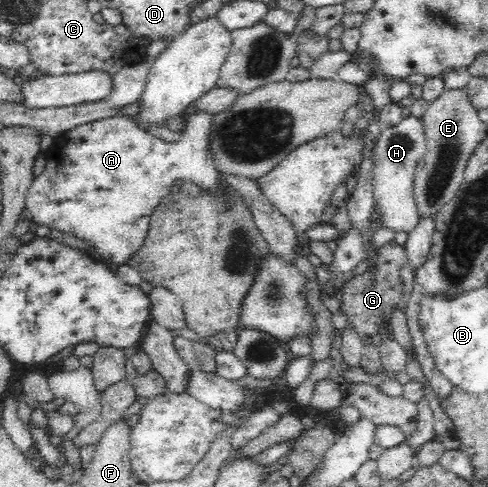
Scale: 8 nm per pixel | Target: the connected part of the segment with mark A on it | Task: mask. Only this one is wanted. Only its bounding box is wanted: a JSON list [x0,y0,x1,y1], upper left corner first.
[25,112,230,265]

